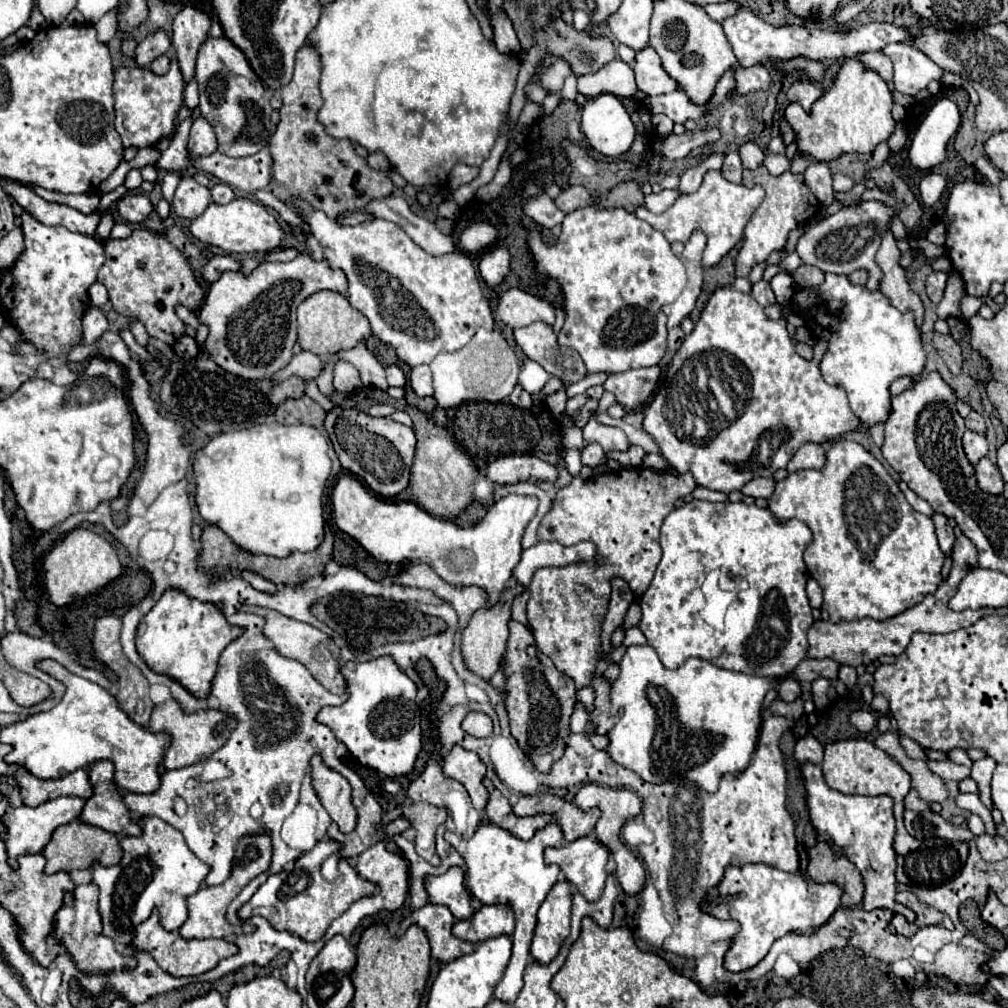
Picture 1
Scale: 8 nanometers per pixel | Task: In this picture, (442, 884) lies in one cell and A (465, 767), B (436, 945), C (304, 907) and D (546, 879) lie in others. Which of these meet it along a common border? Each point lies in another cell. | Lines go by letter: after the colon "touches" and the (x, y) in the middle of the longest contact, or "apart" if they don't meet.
A: apart
B: touches (446, 907)
C: apart
D: touches (466, 884)

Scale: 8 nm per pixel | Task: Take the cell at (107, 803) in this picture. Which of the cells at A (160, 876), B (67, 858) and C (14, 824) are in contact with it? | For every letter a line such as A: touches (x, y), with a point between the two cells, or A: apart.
A: touches (138, 827)
B: touches (99, 828)
C: touches (81, 810)

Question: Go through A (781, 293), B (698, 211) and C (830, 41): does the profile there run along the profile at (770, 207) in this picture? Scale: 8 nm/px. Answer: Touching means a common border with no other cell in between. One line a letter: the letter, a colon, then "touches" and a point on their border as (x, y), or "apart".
A: apart
B: touches (757, 207)
C: apart

